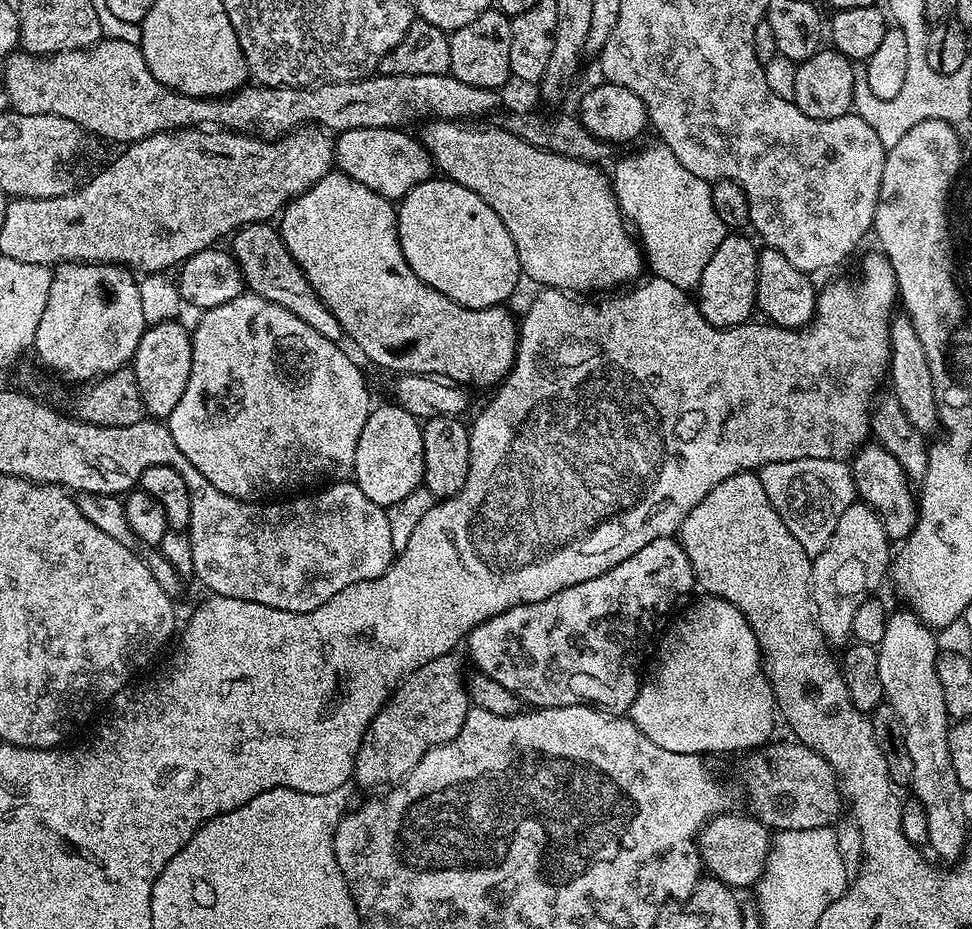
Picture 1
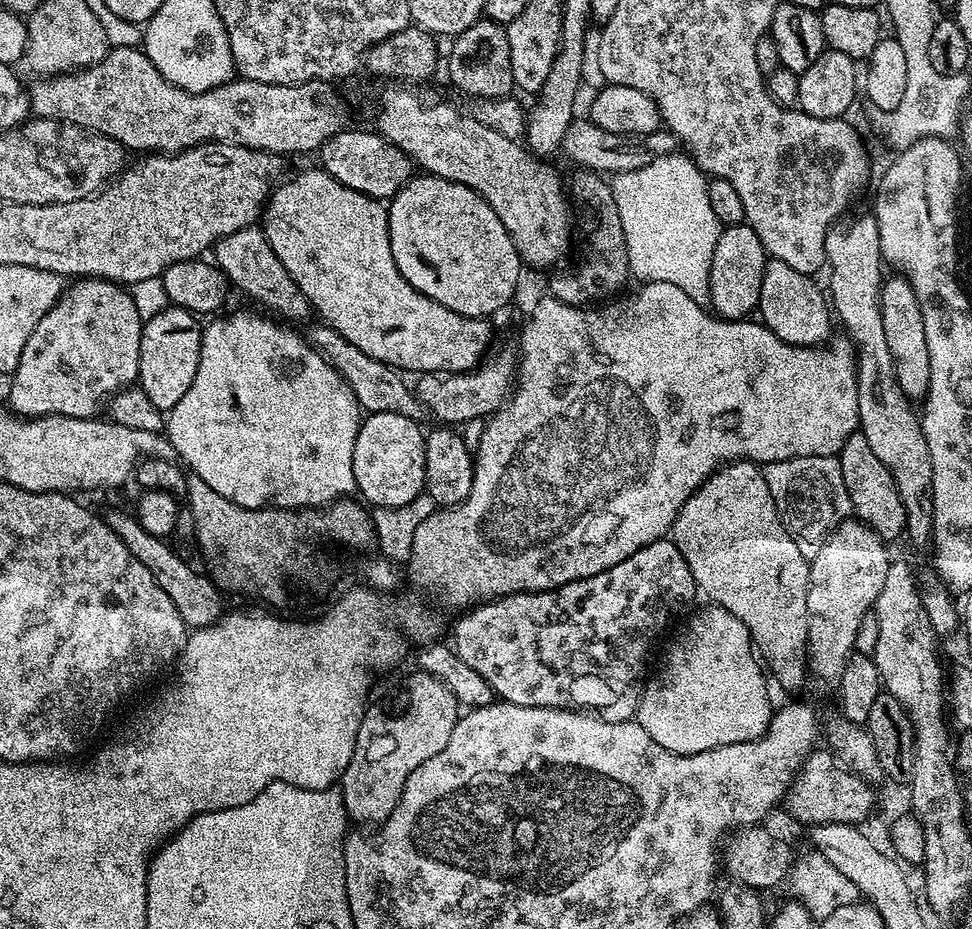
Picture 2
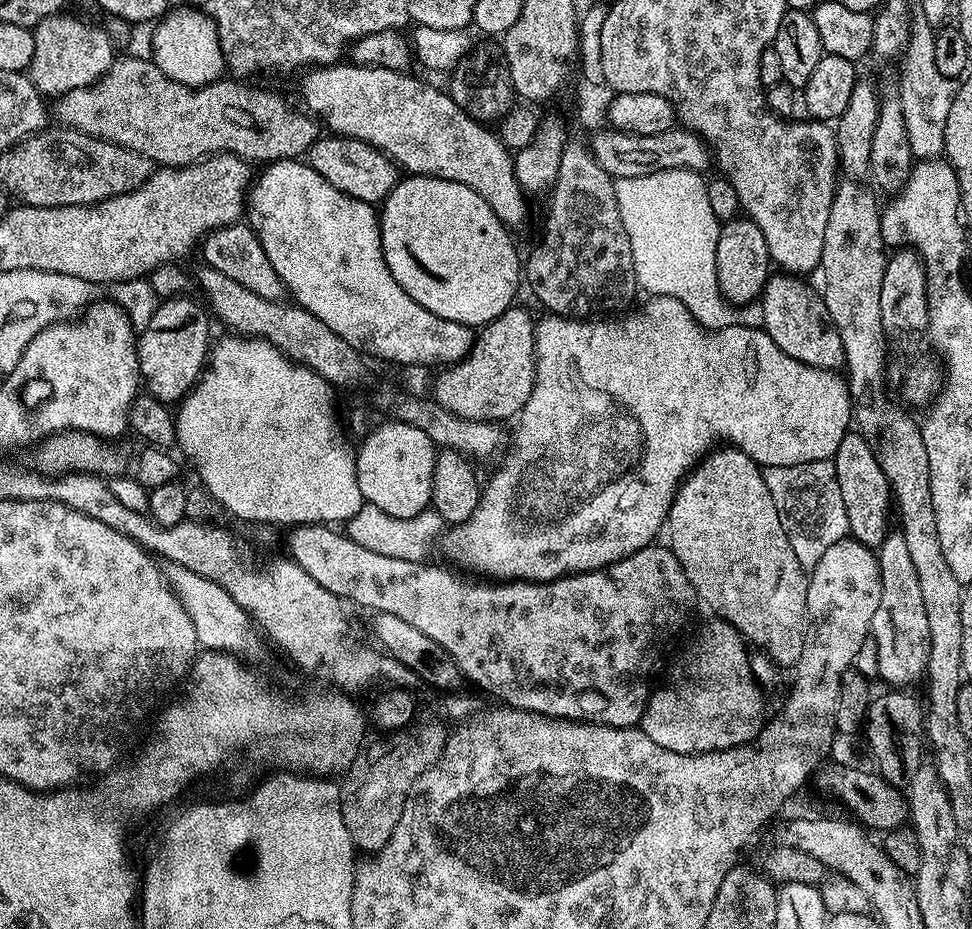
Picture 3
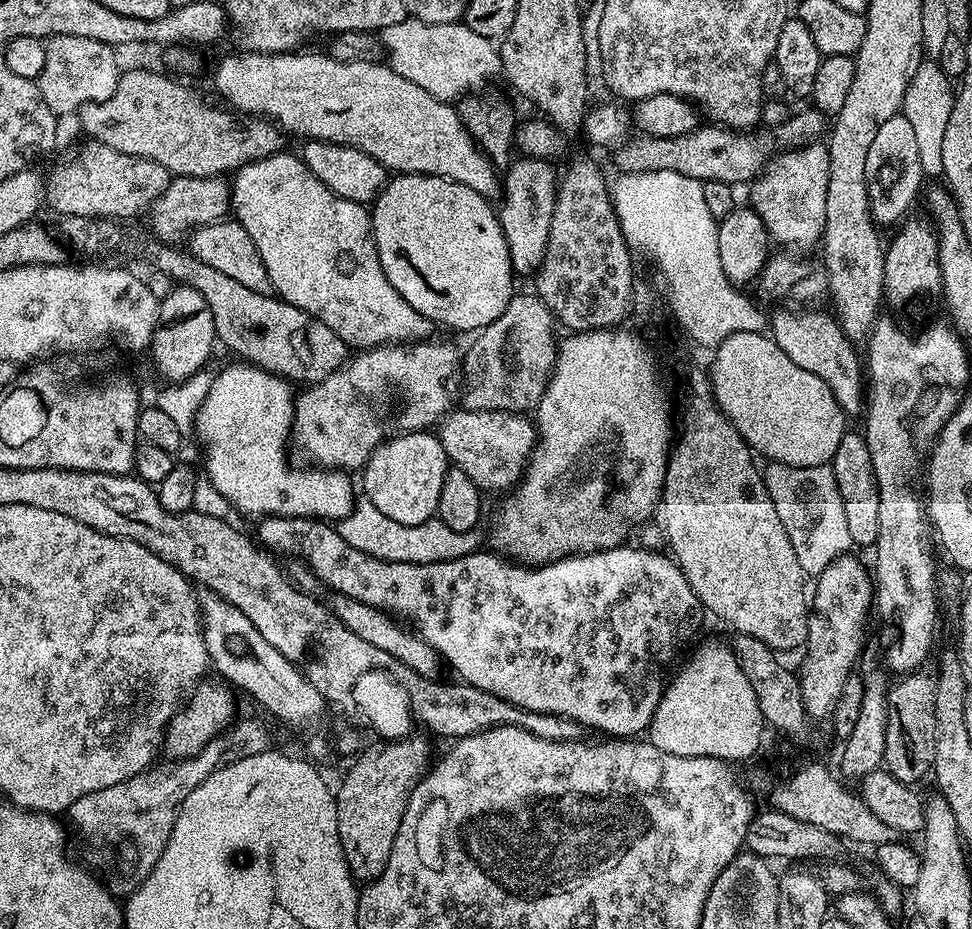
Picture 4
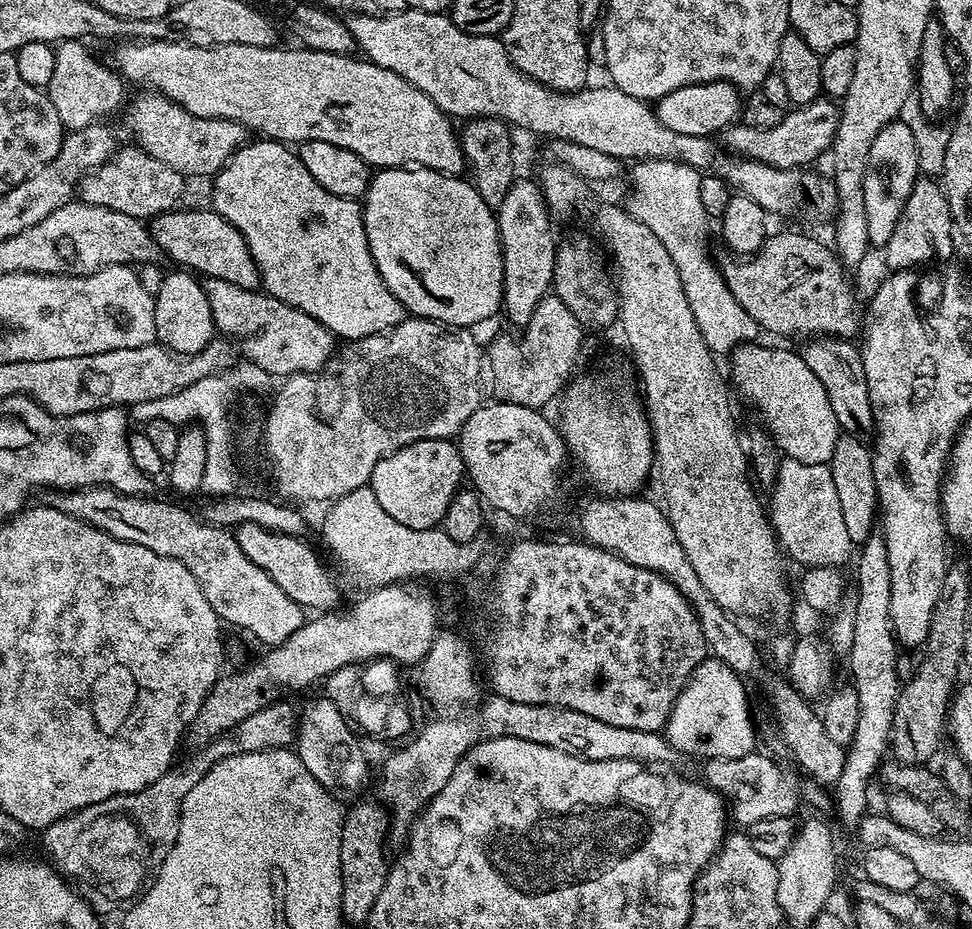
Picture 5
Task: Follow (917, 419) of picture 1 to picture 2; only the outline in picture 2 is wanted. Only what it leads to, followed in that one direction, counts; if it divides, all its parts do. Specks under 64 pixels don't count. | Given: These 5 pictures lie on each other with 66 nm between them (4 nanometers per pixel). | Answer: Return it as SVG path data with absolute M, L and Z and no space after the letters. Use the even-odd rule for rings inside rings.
M892 274L880 286L880 313L882 330L886 334L886 346L890 346L892 365L896 367L898 386L913 402L923 401L930 386L930 350L926 350L926 326L922 326L922 306L918 306L918 294L905 276Z

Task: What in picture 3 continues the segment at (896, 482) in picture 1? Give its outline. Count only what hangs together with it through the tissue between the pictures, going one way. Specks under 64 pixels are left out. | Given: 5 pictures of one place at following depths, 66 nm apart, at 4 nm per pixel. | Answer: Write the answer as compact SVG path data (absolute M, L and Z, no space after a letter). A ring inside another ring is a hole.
M856 430L848 431L838 446L832 465L838 478L838 490L842 490L842 502L846 506L848 531L851 537L868 548L879 549L882 541L890 534L888 515L891 512L893 515L894 497L869 437L860 435Z

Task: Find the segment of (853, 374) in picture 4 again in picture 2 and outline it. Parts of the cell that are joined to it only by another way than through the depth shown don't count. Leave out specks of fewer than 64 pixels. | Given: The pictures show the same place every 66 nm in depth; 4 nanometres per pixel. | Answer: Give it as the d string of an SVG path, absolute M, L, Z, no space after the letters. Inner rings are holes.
M771 258L766 262L766 270L762 274L758 316L764 327L782 338L782 342L814 348L823 345L833 335L834 316L830 311L829 297L825 289L821 285L819 288L814 281L812 276L802 274L802 270L794 270L794 266L787 262Z

